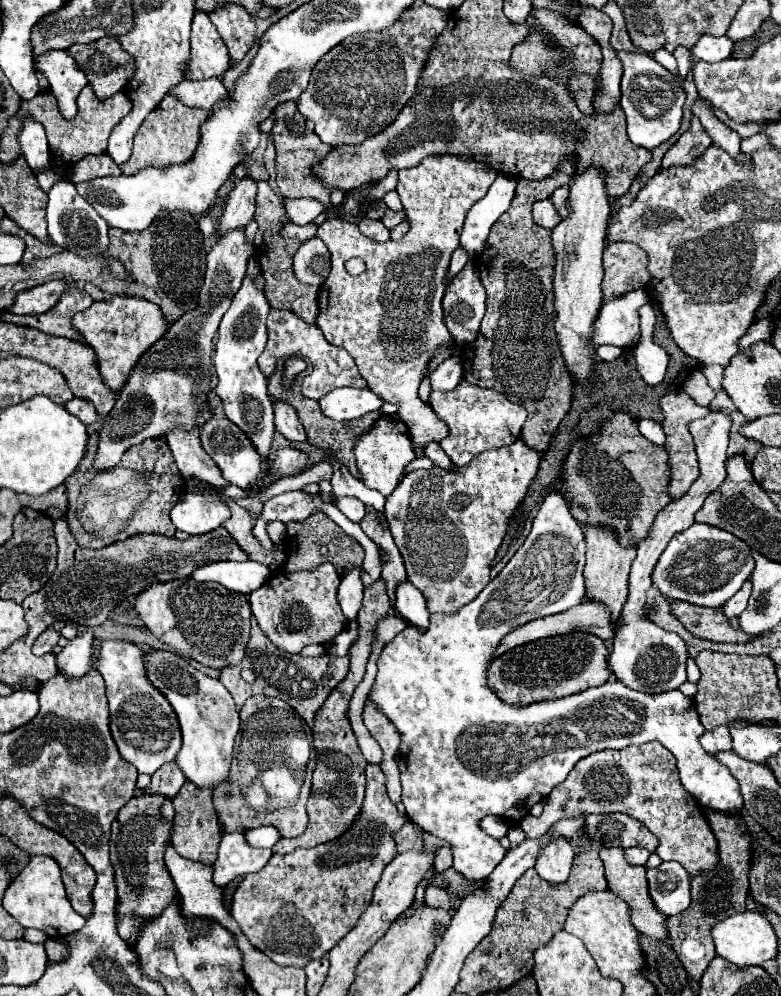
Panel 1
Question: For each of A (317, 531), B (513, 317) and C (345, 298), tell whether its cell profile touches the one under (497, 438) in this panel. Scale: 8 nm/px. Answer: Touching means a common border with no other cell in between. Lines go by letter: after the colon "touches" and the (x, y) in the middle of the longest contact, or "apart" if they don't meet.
A: apart
B: touches (505, 396)
C: touches (442, 421)

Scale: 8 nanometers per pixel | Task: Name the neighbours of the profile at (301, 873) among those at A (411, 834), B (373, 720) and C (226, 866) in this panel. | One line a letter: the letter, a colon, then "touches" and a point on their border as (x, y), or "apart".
A: touches (393, 839)
B: touches (385, 785)
C: touches (262, 868)

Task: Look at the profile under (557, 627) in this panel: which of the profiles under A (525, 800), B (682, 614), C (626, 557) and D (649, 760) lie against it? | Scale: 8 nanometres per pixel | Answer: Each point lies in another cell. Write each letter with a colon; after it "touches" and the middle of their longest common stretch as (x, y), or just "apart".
A: touches (534, 619)
B: apart
C: touches (605, 608)
D: apart

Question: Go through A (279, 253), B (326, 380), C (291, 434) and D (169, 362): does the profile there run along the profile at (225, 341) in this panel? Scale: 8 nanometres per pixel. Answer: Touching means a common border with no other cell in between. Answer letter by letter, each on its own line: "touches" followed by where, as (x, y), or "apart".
A: touches (267, 297)
B: touches (264, 346)
C: touches (273, 415)
D: touches (228, 308)

